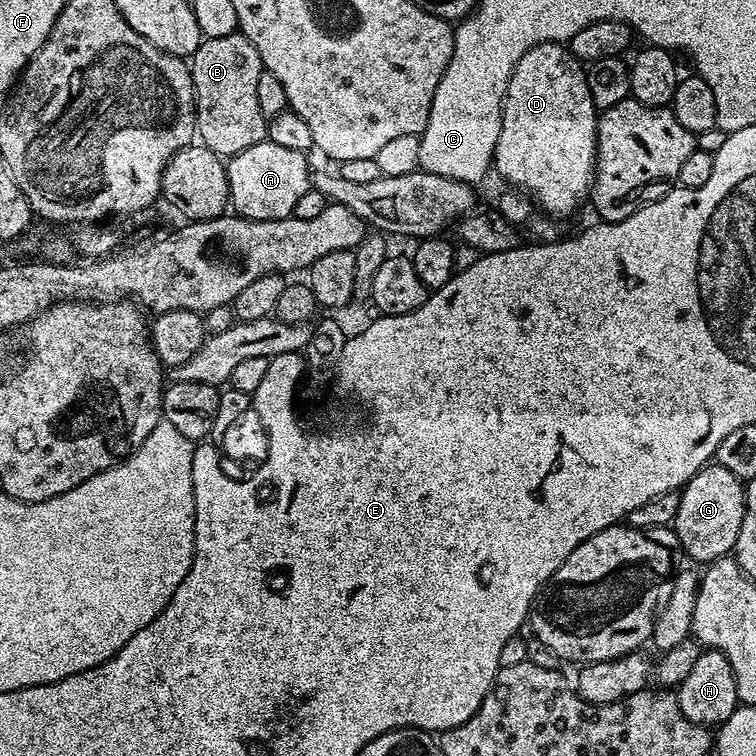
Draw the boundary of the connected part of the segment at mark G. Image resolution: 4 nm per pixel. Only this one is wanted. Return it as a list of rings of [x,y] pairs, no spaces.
[[[709,462],[680,492],[678,514],[674,521],[674,531],[680,540],[683,555],[692,560],[711,562],[720,560],[735,549],[738,530],[742,530],[744,517],[745,481],[739,480],[726,466],[719,462]]]

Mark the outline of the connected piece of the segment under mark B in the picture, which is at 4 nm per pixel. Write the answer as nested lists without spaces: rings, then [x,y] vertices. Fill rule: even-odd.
[[[239,31],[226,34],[222,38],[201,39],[198,50],[190,57],[194,102],[196,103],[196,136],[221,158],[231,158],[242,150],[250,150],[258,142],[268,138],[268,120],[258,106],[258,78],[262,78],[264,63],[250,41]]]

